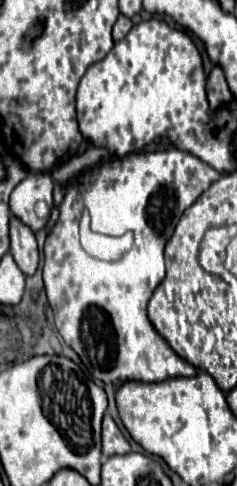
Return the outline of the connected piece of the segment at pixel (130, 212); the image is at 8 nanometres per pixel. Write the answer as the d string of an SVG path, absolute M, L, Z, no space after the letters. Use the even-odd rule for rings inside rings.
M163 150L163 152L153 152L153 154L129 154L127 158L121 158L121 160L113 160L113 162L101 162L101 164L95 164L93 168L89 168L87 172L83 172L81 176L73 178L69 188L67 188L67 194L59 206L59 220L55 224L55 228L49 232L47 240L45 240L45 264L43 264L43 282L45 282L45 290L47 290L47 300L49 300L49 306L53 310L53 316L55 316L55 326L61 334L61 338L65 340L65 344L69 344L81 358L81 362L89 368L89 372L101 380L103 384L113 384L115 388L119 388L121 384L125 382L145 382L145 384L159 384L159 382L165 382L169 378L191 378L197 374L197 368L193 368L189 362L185 362L181 356L177 356L171 346L165 342L165 338L161 338L157 334L157 330L153 328L153 324L149 322L147 318L147 302L149 298L153 296L155 288L161 284L161 280L165 280L165 264L163 264L163 248L165 244L169 242L169 238L173 236L173 230L177 226L177 218L181 218L181 214L185 212L185 208L189 208L221 174L217 170L213 170L209 164L205 164L203 160L199 160L197 156L193 154L187 154L187 152L181 152L181 150ZM83 210L89 210L91 214L91 230L93 232L99 232L99 234L109 234L109 236L123 236L125 232L133 232L135 240L133 240L133 246L129 252L123 254L123 258L115 260L115 262L103 262L103 260L97 260L97 258L91 258L81 242L79 242L79 220L81 220L81 214Z

